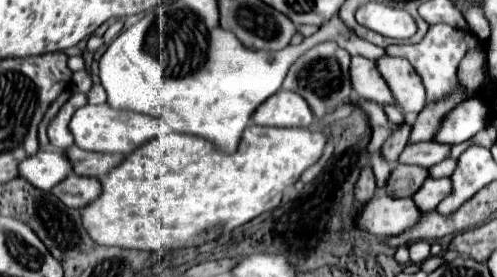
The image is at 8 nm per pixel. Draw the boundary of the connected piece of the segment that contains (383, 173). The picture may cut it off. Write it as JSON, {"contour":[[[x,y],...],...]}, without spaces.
{"contour":[[[375,153],[375,155],[371,157],[371,169],[373,169],[375,179],[377,179],[377,187],[379,187],[377,191],[379,191],[379,193],[383,193],[385,183],[387,183],[387,179],[389,179],[391,171],[393,171],[393,165],[391,165],[391,163],[387,163],[379,153]]]}

